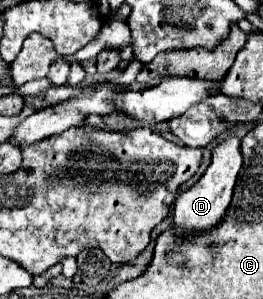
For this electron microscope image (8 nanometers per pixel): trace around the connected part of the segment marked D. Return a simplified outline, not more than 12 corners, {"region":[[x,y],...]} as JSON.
{"region":[[240,138],[212,150],[206,172],[174,202],[192,234],[222,220],[242,168]]}

